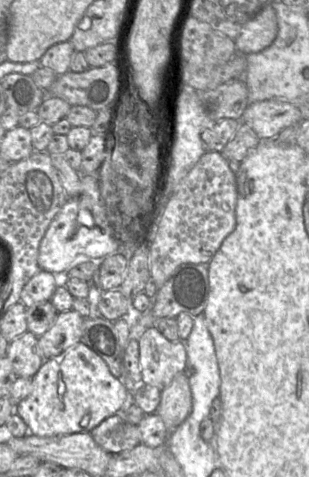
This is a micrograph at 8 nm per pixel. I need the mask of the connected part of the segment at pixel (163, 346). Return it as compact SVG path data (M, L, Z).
M155 326L146 329L137 341L141 383L162 392L177 374L187 372L184 341L169 341Z

